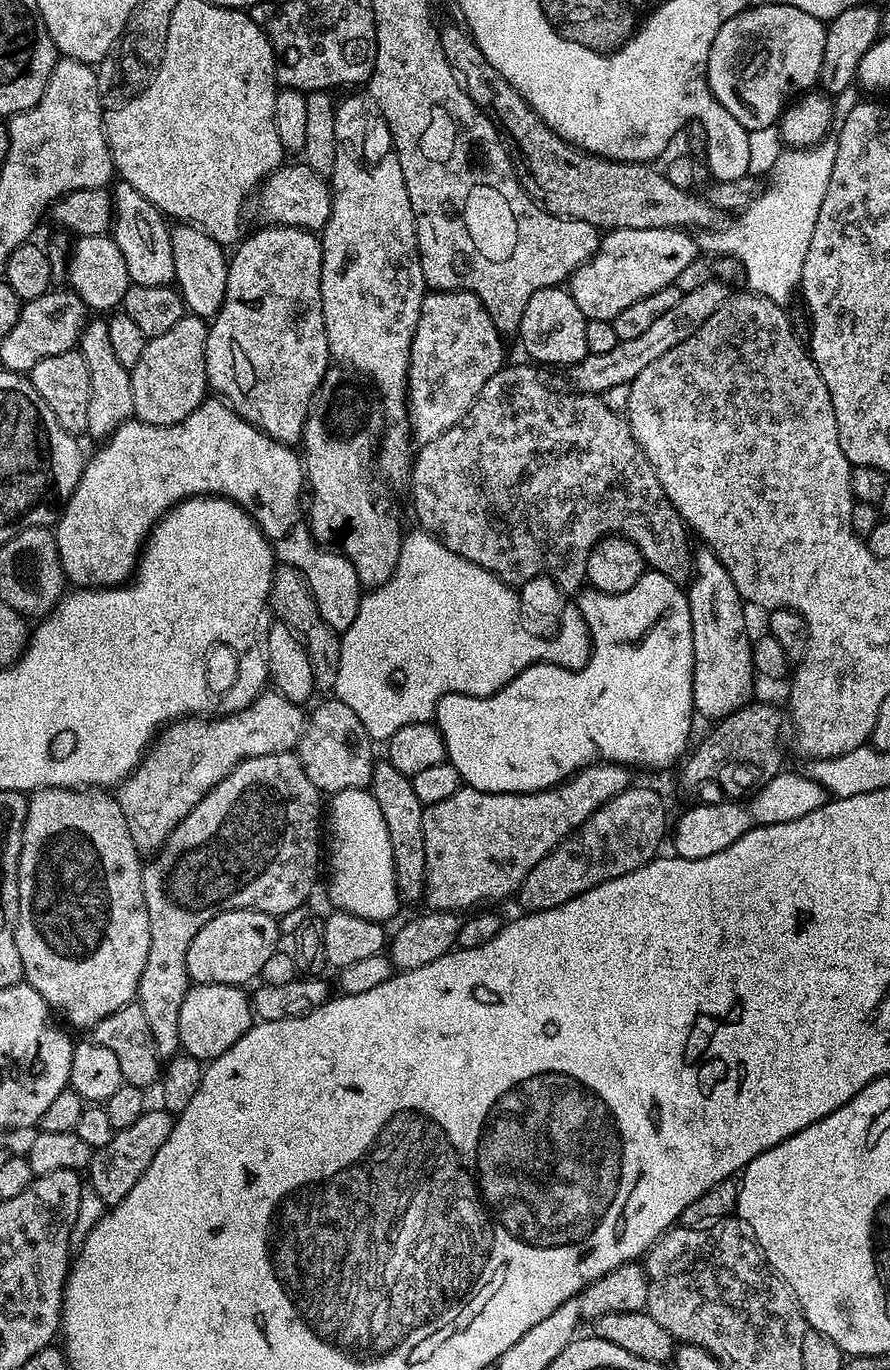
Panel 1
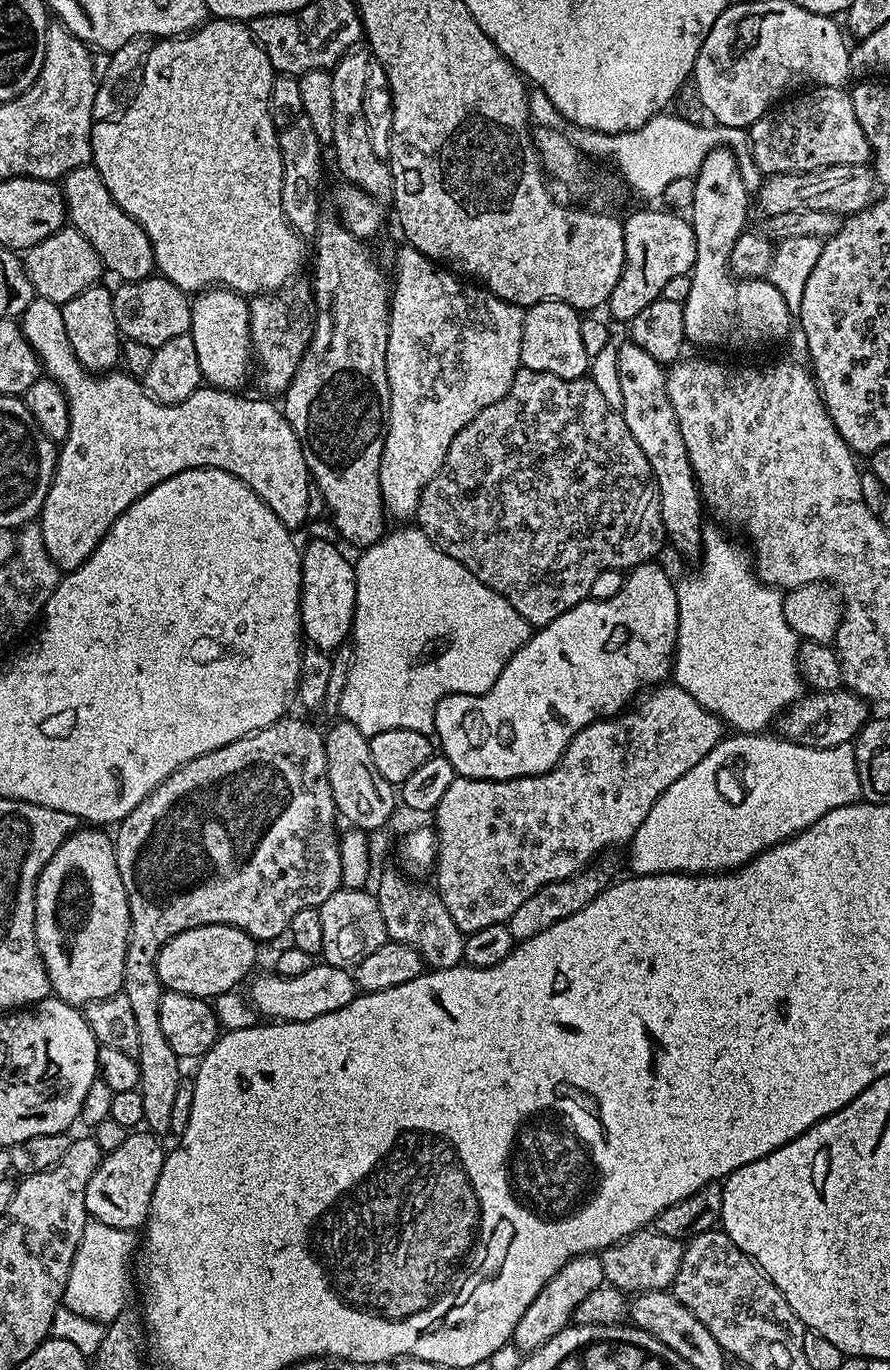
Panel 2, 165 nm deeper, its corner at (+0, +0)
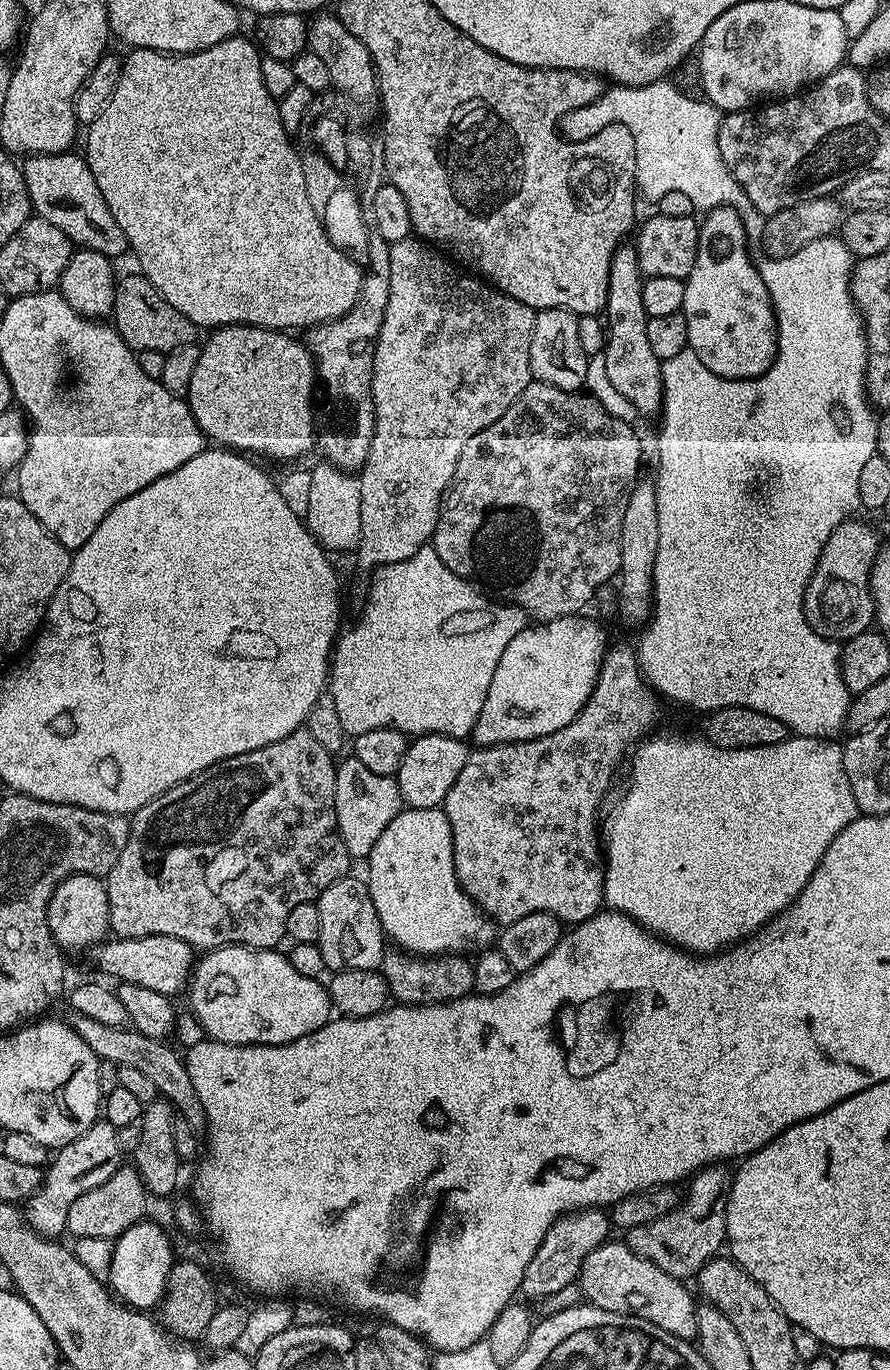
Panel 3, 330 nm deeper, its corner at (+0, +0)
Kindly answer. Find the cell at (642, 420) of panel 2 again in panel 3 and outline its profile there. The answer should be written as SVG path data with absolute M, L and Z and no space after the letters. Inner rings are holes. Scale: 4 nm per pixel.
M625 242L616 249L610 262L610 282L606 294L606 306L602 315L608 320L603 356L606 373L615 387L634 406L641 417L655 417L664 402L664 387L660 377L661 361L650 350L646 339L648 314L642 304L642 288L645 277L638 266L635 247Z

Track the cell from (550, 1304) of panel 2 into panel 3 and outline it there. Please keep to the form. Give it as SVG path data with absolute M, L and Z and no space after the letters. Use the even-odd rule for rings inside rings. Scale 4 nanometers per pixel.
M586 1208L561 1215L554 1226L546 1230L542 1246L538 1246L534 1258L530 1258L530 1266L526 1266L526 1274L522 1274L520 1292L528 1295L529 1301L535 1302L562 1290L562 1286L577 1283L580 1267L590 1250L609 1239L608 1228L610 1229L609 1217L598 1208Z

